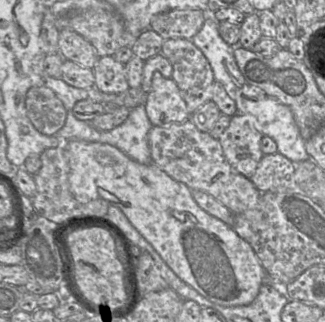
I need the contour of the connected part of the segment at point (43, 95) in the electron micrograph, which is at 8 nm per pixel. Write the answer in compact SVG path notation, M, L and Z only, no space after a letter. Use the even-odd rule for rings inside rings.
M49 88L29 89L24 106L30 123L43 135L55 135L66 122L67 111L63 102Z

